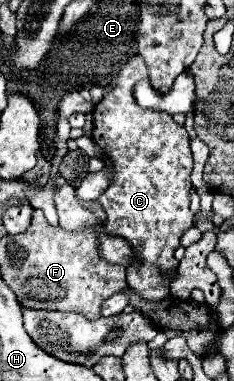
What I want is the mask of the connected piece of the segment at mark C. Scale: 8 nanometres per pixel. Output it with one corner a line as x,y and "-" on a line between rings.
135,55
111,81
113,91
93,109
93,141
113,161
115,169
111,185
99,197
107,213
103,229
123,237
139,257
141,265
127,269
129,287
141,297
159,301
169,295
169,273
177,269
173,251
179,247
183,233
195,223
195,215
189,209
193,157
183,125
175,123
165,111
137,105
133,85
139,79
147,79
147,65

